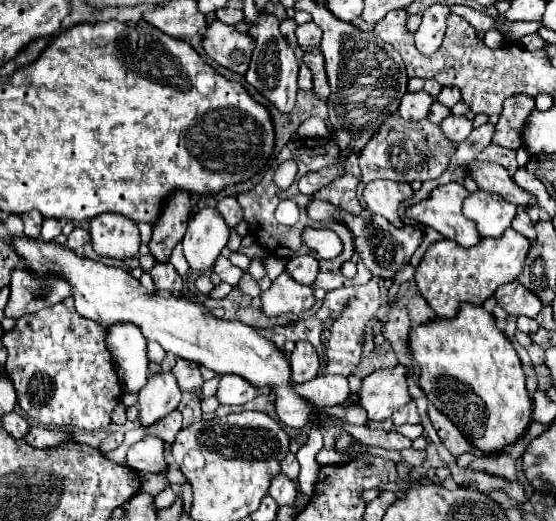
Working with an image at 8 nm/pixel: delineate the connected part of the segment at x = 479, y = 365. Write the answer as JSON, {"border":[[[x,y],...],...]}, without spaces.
{"border":[[[463,304],[459,308],[459,314],[455,318],[449,318],[449,320],[431,320],[429,324],[421,324],[419,328],[413,328],[413,334],[411,334],[411,340],[409,340],[409,348],[413,350],[413,358],[415,362],[419,364],[419,384],[423,388],[423,392],[427,394],[427,398],[437,406],[439,412],[443,412],[459,430],[461,434],[473,444],[475,450],[479,450],[481,454],[485,456],[495,456],[495,454],[503,454],[509,446],[513,446],[519,438],[523,438],[523,434],[527,432],[529,424],[533,422],[533,400],[527,392],[527,386],[525,386],[525,374],[519,366],[519,356],[513,348],[513,344],[507,340],[507,336],[495,326],[495,318],[483,308],[483,306],[473,306],[473,304]]]}

